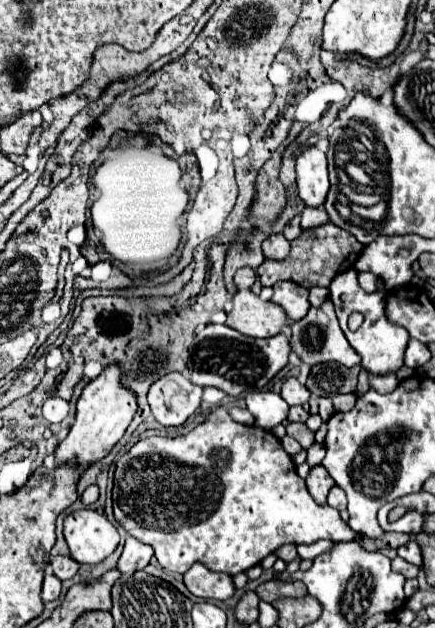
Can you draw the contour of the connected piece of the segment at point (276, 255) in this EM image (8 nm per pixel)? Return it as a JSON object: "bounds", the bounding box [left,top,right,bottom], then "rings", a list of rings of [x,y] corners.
{"bounds":[263,233,289,261],"rings":[[[279,233],[279,235],[269,235],[263,241],[263,255],[265,259],[275,259],[275,261],[283,261],[289,253],[289,243],[287,239]]]}

